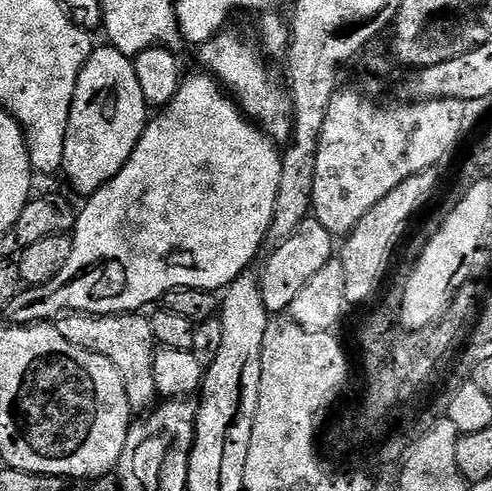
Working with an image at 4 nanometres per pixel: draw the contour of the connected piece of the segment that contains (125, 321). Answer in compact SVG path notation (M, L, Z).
M67 313L56 323L60 337L64 341L72 341L80 349L88 349L92 353L100 353L116 365L120 377L124 377L124 389L128 393L128 401L135 412L142 413L155 406L159 398L154 372L154 353L156 344L149 318L142 313L125 315L84 315Z

